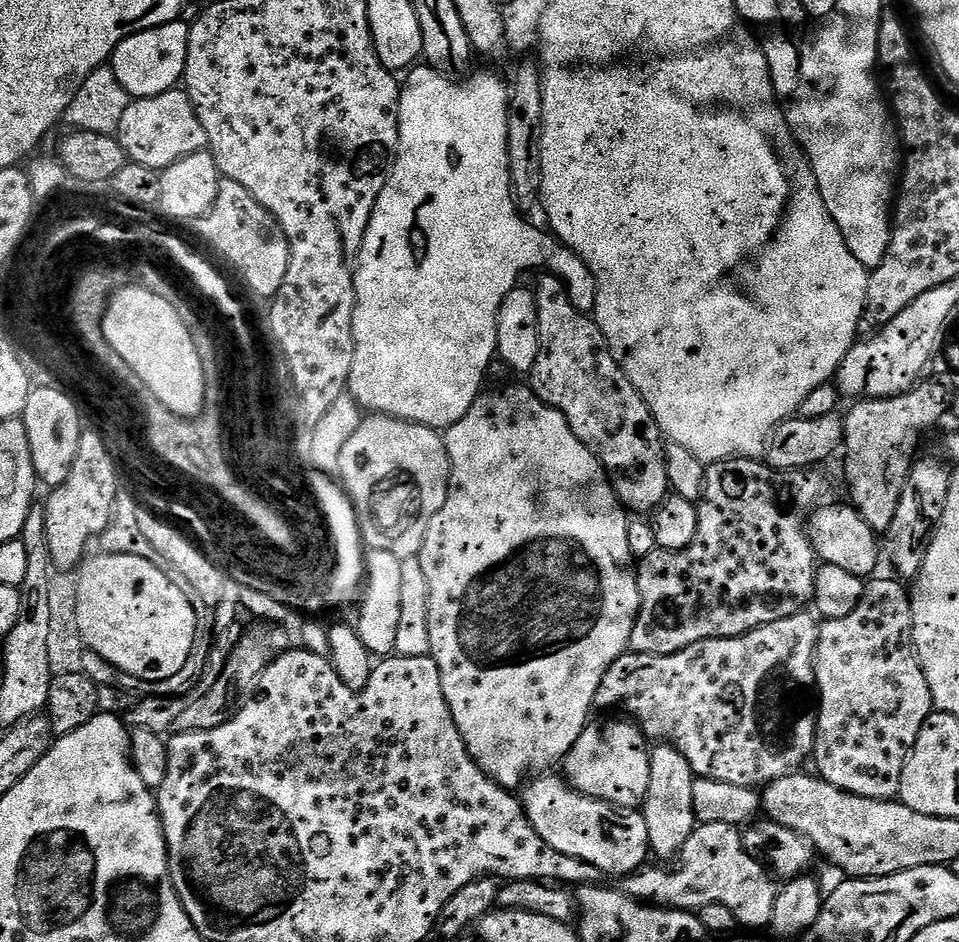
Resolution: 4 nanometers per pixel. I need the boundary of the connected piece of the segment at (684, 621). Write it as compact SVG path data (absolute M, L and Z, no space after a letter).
M759 459L720 460L717 464L707 465L704 470L704 489L700 495L699 503L696 504L698 532L694 534L694 542L690 542L690 546L677 552L654 551L639 561L636 581L640 591L640 613L636 619L634 630L630 634L629 649L651 656L665 656L666 654L674 654L694 642L734 638L747 632L753 632L755 628L770 626L770 622L782 622L782 618L790 618L794 614L805 611L813 603L812 595L814 594L814 582L818 567L816 552L808 540L806 525L808 517L816 511L821 503L820 484L808 476L811 475L805 474L803 471L793 472L787 476L785 473L777 472L774 468L769 468L767 463L761 462Z

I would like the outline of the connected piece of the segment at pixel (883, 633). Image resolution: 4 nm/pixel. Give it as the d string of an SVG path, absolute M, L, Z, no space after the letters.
M872 578L864 585L862 602L854 606L851 614L846 618L834 618L824 620L816 629L816 695L818 697L818 711L816 713L816 746L814 749L815 771L821 780L832 784L835 788L841 788L843 792L849 792L854 796L861 796L870 800L896 800L900 795L900 783L902 782L902 770L906 766L906 758L912 752L914 742L918 742L918 734L926 722L926 718L932 711L932 695L930 686L926 682L926 674L922 670L920 660L916 656L916 648L912 645L912 597L909 589L899 579L876 580Z

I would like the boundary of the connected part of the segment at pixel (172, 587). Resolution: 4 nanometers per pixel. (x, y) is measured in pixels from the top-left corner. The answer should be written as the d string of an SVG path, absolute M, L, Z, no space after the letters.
M96 554L93 560L88 558L83 561L82 567L79 569L79 572L81 571L80 577L76 580L76 628L80 631L81 637L79 636L79 639L82 641L82 644L82 639L84 639L85 646L90 651L97 652L106 663L113 664L119 671L118 673L132 675L134 678L146 684L158 683L164 679L173 678L174 675L178 674L186 666L186 660L190 658L191 646L194 643L196 609L193 601L188 601L189 593L183 588L184 593L162 569L163 567L160 564L146 562L146 558L134 558L126 554L114 554L113 556Z

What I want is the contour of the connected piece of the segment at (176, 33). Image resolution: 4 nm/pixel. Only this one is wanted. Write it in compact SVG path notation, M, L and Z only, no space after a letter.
M183 19L128 36L112 51L110 67L129 97L141 100L177 87L183 81L189 25Z

